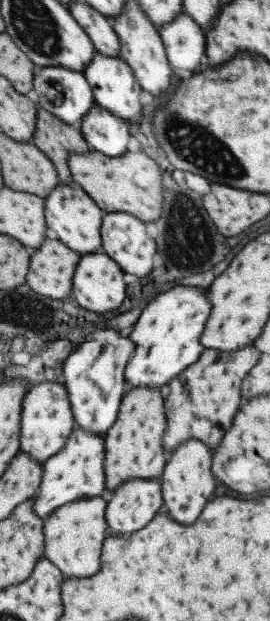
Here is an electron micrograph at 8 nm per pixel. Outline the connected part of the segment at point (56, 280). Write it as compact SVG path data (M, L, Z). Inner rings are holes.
M52 235L46 236L37 249L30 250L25 283L39 296L66 299L71 295L71 280L80 256Z

